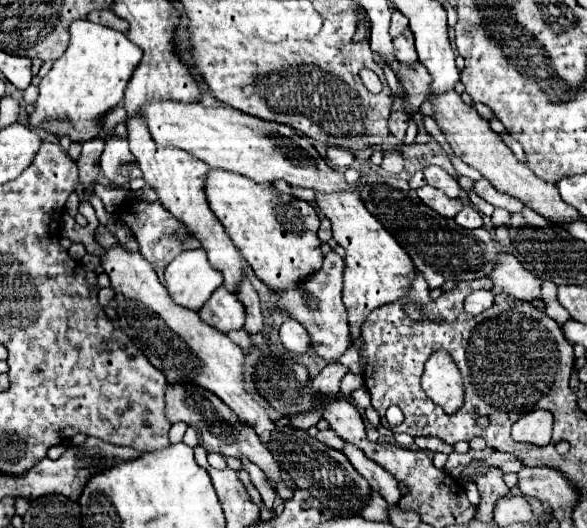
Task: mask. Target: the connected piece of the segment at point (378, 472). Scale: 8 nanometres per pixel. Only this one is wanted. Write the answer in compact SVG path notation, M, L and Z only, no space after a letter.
M345 442L345 448L343 448L343 454L349 458L349 462L355 466L355 470L369 480L371 488L375 492L379 492L389 504L397 504L399 498L401 498L401 492L397 488L397 480L391 478L379 464L375 464L373 460L369 460L365 456L363 450L359 450L355 444L351 442Z

